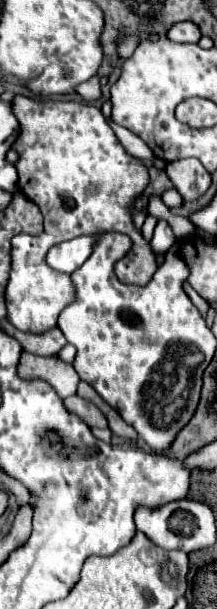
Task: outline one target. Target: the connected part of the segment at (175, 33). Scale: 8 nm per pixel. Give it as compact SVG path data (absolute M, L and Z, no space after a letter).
M183 22L183 24L175 24L167 32L167 38L175 44L197 44L201 38L201 32L193 22Z

